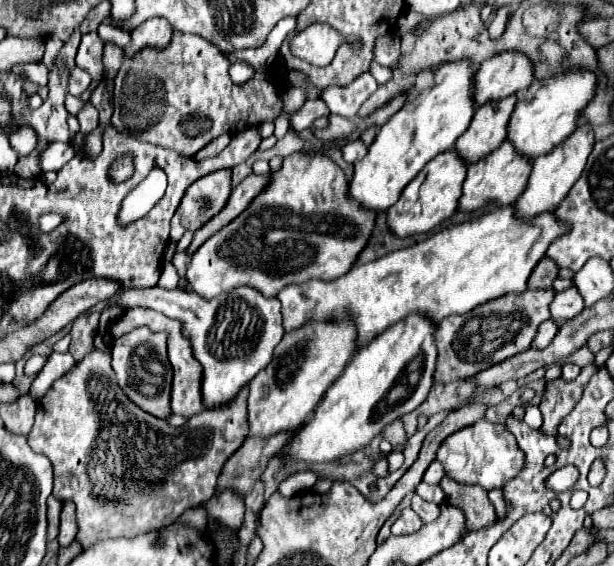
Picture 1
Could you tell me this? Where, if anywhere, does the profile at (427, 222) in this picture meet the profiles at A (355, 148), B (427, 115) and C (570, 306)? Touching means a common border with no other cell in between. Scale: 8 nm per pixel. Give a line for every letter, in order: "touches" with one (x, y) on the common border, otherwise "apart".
A: apart
B: touches (417, 174)
C: apart

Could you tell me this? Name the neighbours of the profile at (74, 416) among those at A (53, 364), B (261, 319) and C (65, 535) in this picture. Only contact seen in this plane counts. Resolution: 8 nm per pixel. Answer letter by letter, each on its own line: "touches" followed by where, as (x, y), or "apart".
A: touches (54, 382)
B: touches (229, 400)
C: touches (75, 515)

